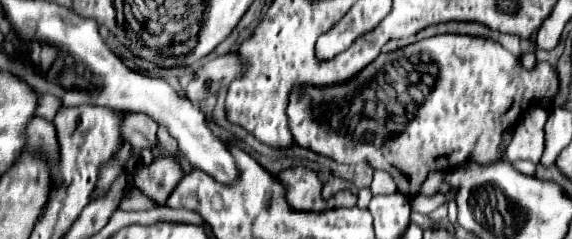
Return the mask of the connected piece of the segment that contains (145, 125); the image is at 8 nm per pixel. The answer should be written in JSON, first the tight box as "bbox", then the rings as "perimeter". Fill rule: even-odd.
{"bbox":[123,114,159,148],"perimeter":[[[127,114],[127,120],[123,122],[123,136],[133,148],[155,148],[159,144],[157,128],[159,124],[155,124],[147,114]]]}

